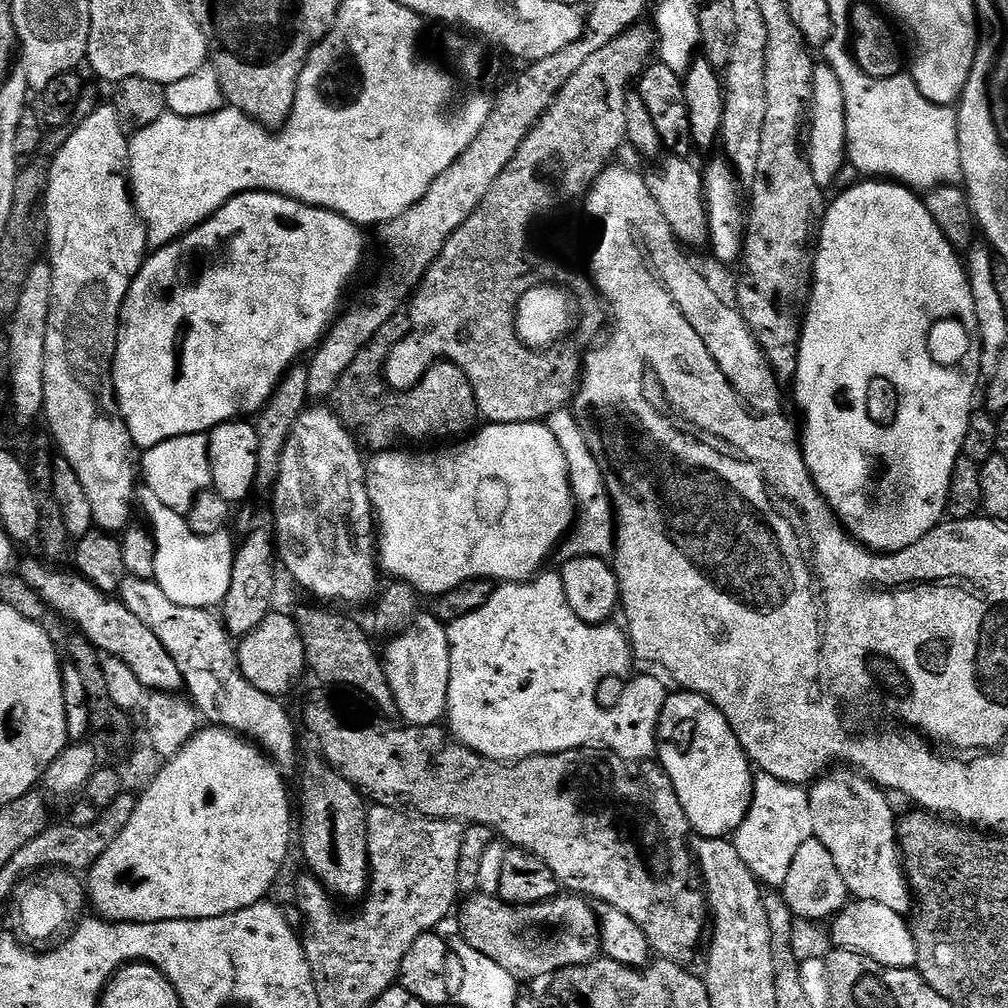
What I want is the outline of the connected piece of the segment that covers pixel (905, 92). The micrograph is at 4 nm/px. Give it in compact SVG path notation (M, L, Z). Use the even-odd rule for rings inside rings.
M833 35L832 40L823 49L823 59L834 70L842 86L842 98L846 102L846 142L848 151L846 160L861 173L864 178L883 178L904 187L927 194L934 188L945 184L959 185L963 181L962 154L958 142L958 122L956 113L949 105L935 104L925 98L912 81L911 75L901 74L894 78L870 78L861 72L850 51L849 45L840 37Z

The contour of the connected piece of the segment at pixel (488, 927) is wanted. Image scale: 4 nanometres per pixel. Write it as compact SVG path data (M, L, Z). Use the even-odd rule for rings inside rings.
M472 894L465 900L468 901L465 904L463 901L458 908L458 916L460 912L459 935L467 944L474 946L478 954L486 954L486 958L498 962L498 966L502 966L502 970L506 970L517 982L540 980L543 976L551 978L557 972L566 970L570 966L591 964L601 955L600 921L597 909L579 894L557 894L550 900L527 906L505 904L496 896L483 894Z

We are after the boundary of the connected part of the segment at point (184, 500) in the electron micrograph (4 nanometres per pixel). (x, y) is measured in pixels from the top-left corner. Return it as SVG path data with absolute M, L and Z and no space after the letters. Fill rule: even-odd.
M205 433L168 439L156 447L147 449L143 456L140 470L145 487L157 494L164 506L180 515L185 515L192 508L197 495L207 491L212 485L209 442Z

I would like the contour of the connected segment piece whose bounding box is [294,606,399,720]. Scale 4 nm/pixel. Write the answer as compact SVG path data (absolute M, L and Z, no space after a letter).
M312 606L300 607L294 612L294 619L302 634L303 646L306 647L309 671L314 672L321 685L358 691L375 704L381 715L391 720L399 717L398 704L390 690L383 661L356 621Z

